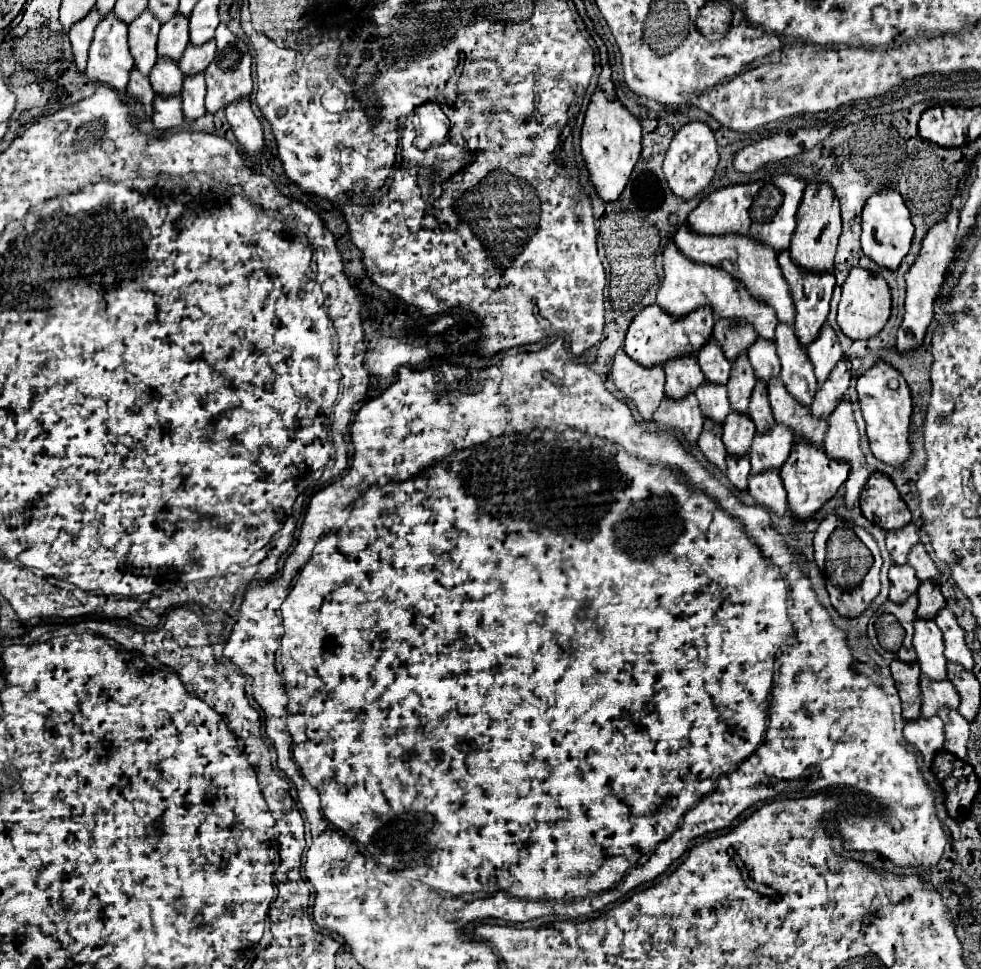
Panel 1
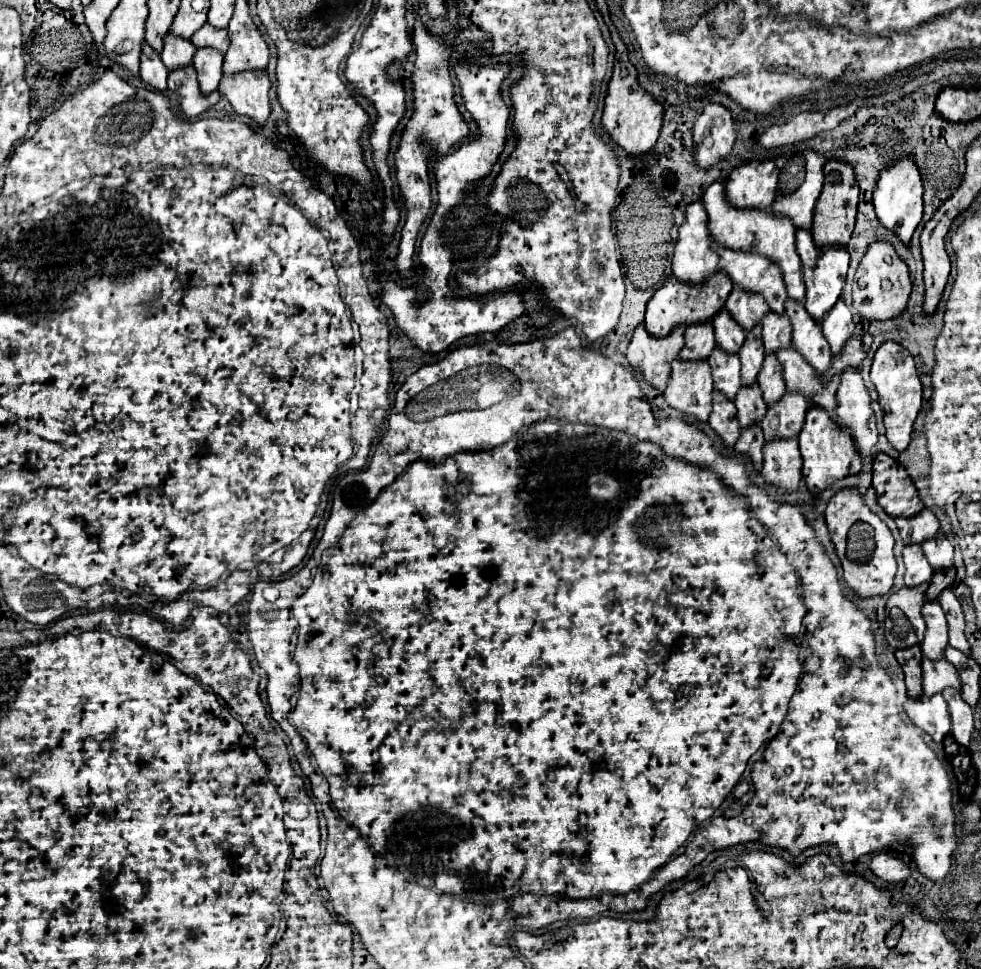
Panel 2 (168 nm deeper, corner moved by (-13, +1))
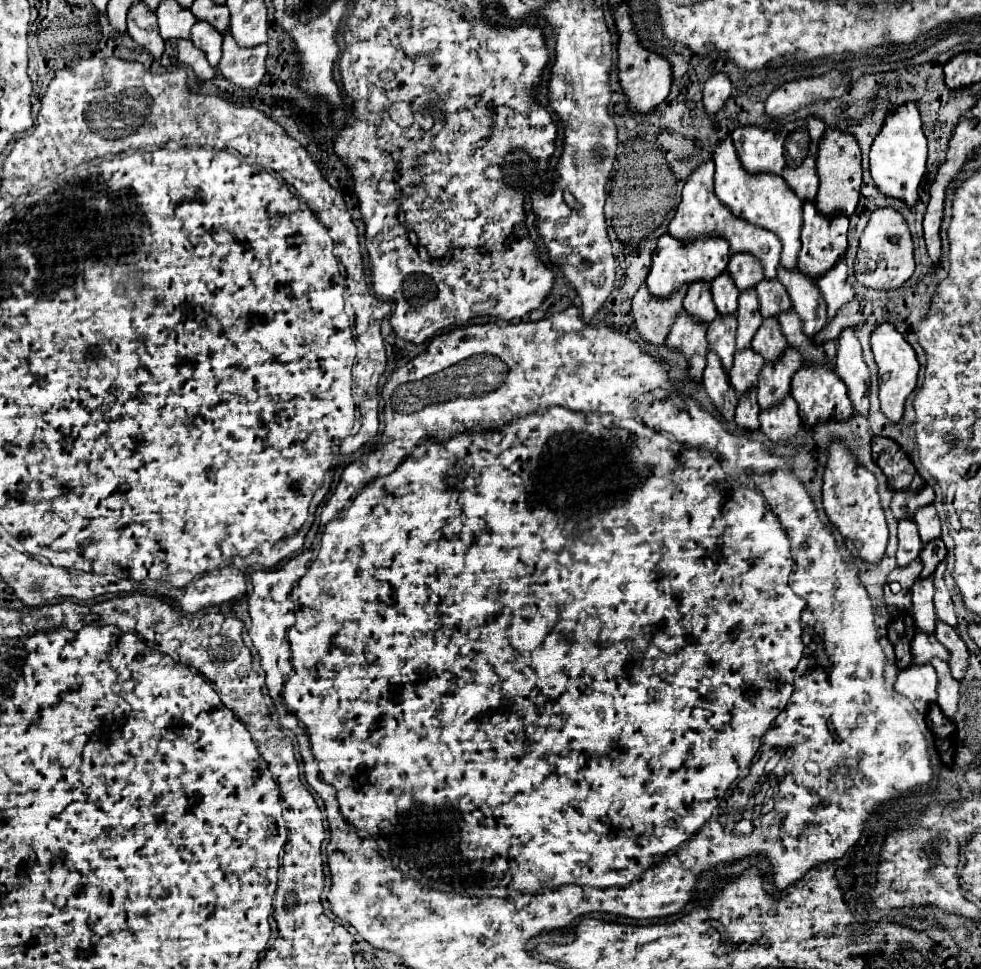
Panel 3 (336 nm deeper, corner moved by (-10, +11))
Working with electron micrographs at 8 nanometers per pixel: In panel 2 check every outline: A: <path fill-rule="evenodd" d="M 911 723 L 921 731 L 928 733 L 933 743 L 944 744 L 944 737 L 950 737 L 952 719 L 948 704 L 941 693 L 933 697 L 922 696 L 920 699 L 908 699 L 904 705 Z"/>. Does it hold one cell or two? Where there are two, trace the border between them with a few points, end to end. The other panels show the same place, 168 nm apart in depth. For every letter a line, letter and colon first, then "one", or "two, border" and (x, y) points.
A: one

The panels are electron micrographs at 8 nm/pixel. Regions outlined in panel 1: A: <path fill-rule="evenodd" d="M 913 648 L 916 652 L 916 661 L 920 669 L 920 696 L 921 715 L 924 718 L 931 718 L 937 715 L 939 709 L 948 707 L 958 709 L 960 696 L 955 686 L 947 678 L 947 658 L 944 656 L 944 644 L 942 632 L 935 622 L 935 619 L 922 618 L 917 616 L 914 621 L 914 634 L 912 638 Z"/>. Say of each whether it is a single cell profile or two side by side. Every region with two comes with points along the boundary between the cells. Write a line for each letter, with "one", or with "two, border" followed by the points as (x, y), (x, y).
A: two, border (920, 673), (924, 673), (930, 679), (946, 677)

